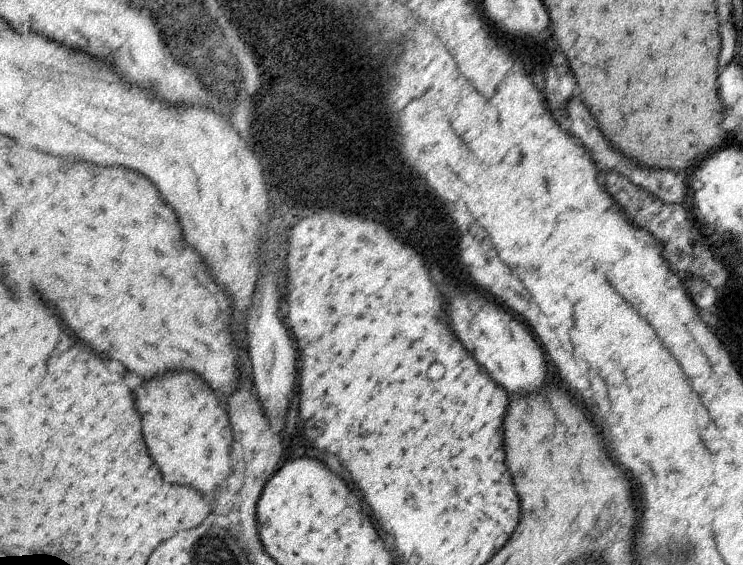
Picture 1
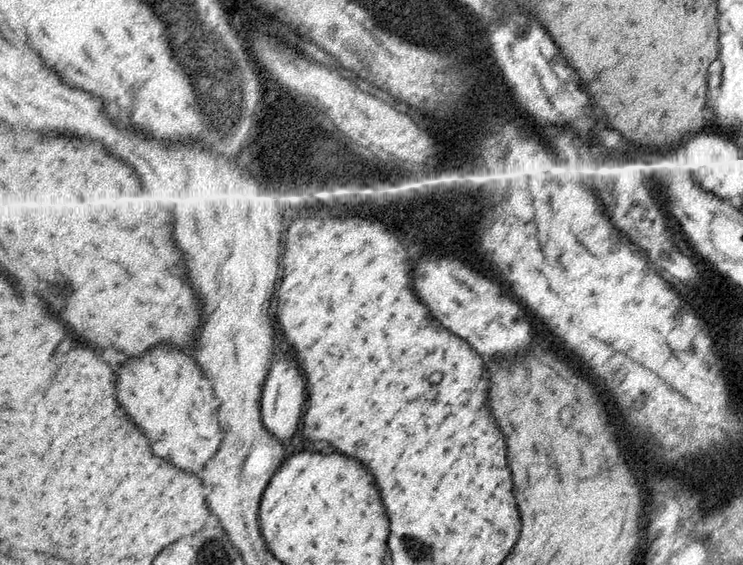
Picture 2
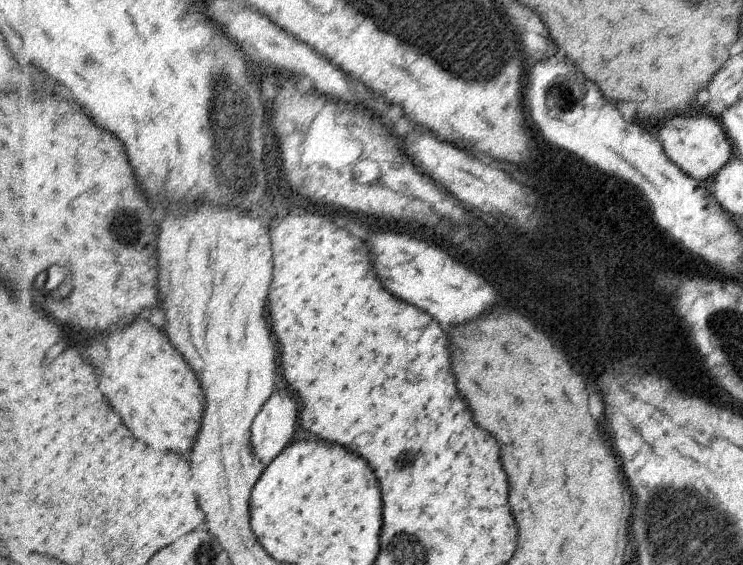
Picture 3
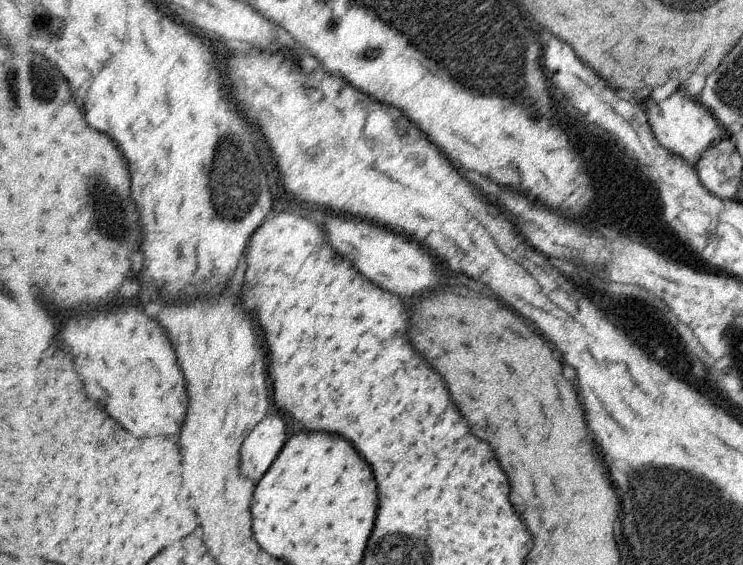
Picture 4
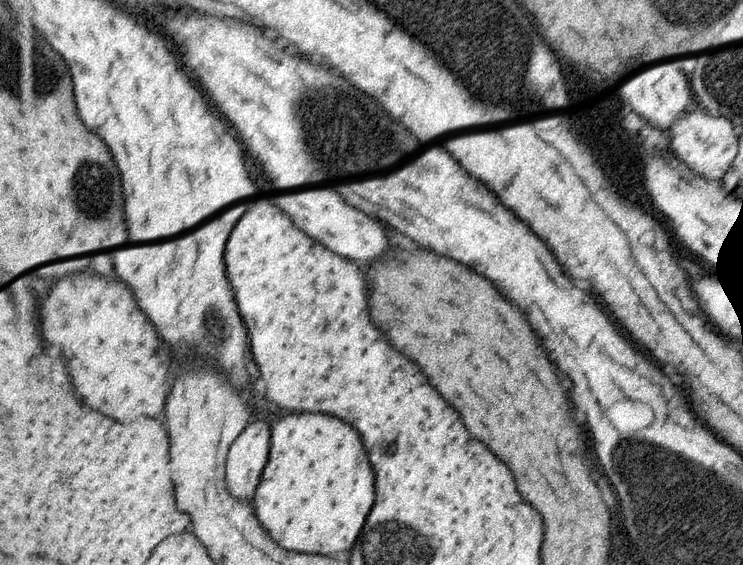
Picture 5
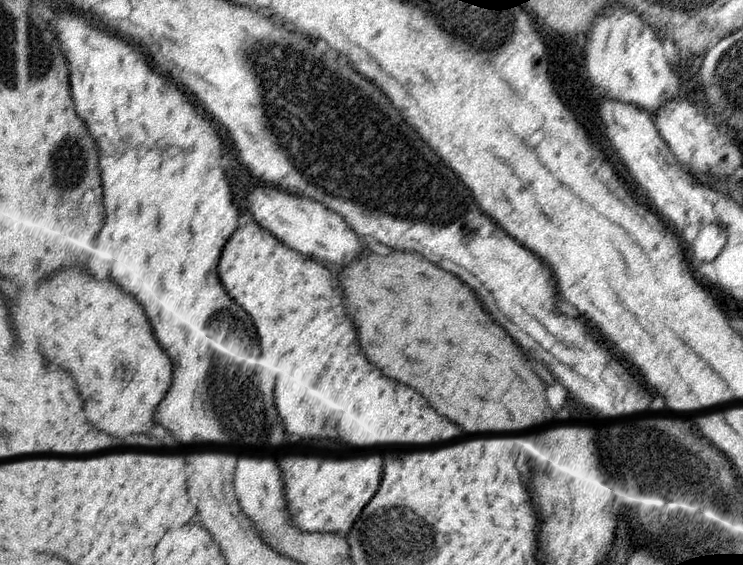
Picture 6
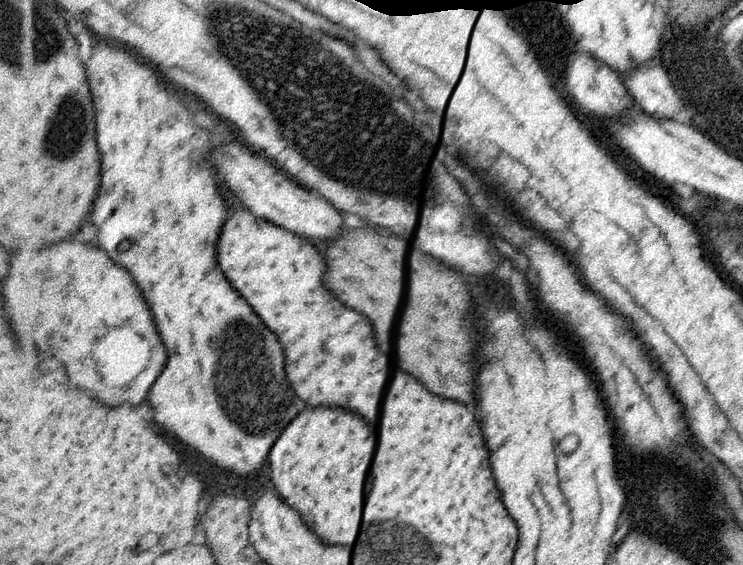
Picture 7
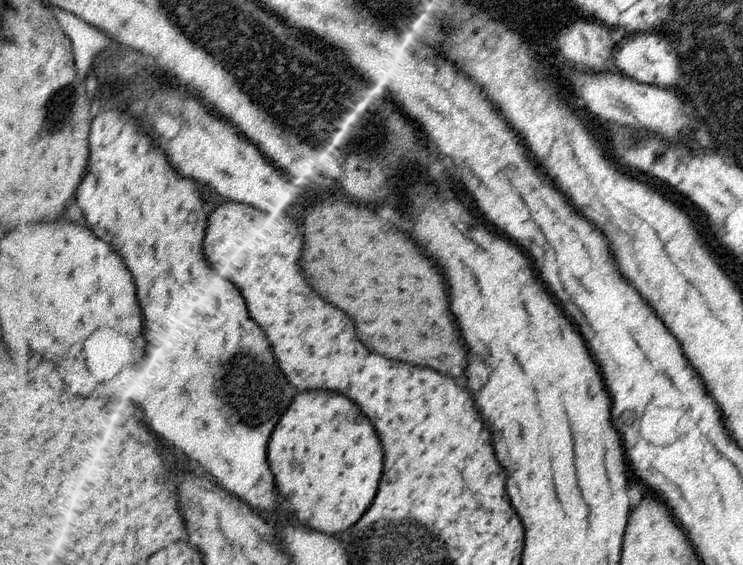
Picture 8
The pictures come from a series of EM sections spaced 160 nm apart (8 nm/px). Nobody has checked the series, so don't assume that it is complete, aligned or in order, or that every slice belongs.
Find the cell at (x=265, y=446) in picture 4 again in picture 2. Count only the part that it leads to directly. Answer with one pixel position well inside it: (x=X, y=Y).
(x=285, y=401)

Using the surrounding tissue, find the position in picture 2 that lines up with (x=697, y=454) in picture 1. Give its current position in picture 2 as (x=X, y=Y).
(x=702, y=454)

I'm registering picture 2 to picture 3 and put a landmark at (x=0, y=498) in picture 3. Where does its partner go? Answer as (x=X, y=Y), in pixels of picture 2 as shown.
(x=5, y=498)

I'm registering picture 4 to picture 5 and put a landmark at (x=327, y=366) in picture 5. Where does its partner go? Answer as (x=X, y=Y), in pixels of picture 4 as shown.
(x=331, y=377)

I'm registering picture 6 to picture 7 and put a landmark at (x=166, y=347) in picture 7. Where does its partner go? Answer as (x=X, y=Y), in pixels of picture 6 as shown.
(x=165, y=361)

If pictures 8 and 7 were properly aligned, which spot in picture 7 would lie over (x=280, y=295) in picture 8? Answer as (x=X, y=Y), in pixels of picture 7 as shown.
(x=284, y=301)

